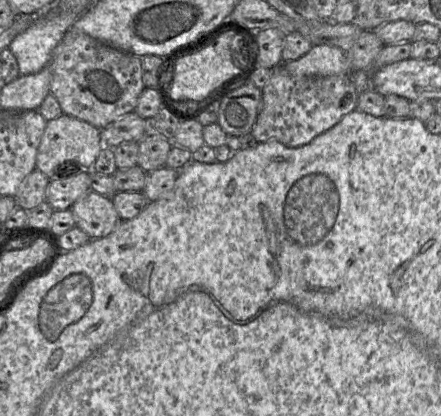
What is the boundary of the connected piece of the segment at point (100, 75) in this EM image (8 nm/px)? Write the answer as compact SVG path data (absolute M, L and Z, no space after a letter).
M72 27L52 53L50 93L59 102L64 114L86 121L102 130L123 115L133 112L145 89L142 81L142 58L102 43Z

